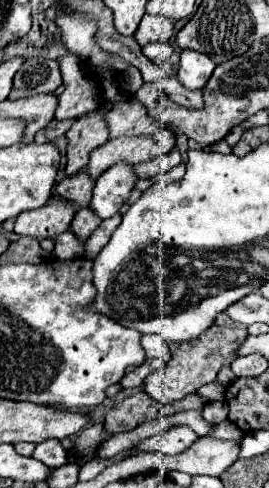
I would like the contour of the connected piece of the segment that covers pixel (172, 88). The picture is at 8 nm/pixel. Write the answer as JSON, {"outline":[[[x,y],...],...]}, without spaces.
{"outline":[[[162,78],[158,80],[158,88],[170,96],[170,100],[174,100],[176,104],[184,106],[184,108],[202,108],[204,106],[204,92],[192,92],[188,88],[184,88],[176,78]]]}

